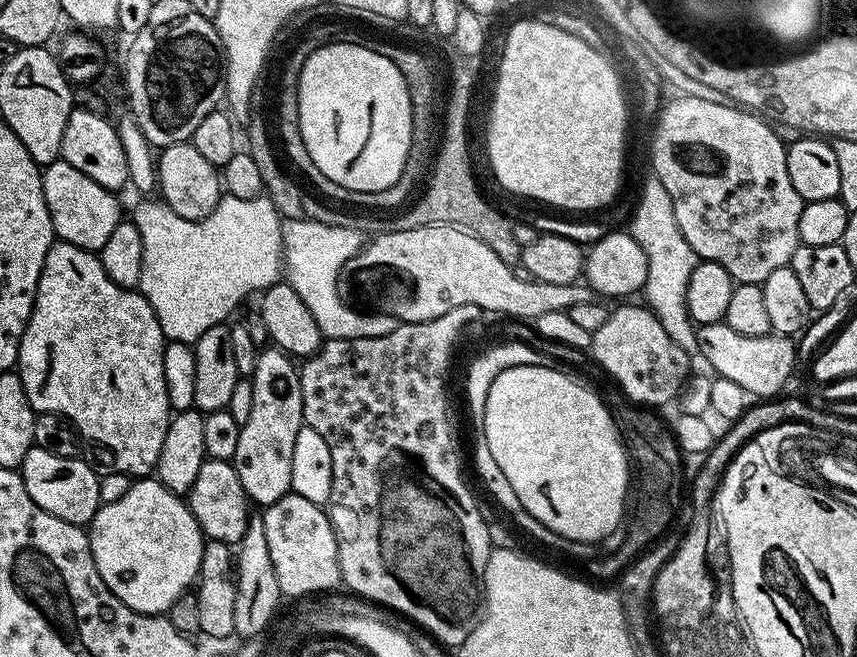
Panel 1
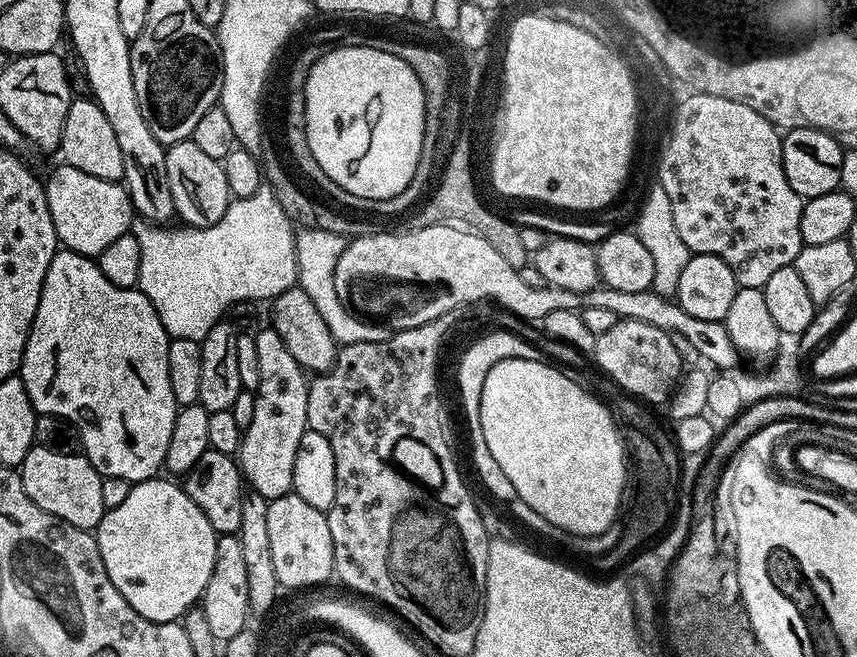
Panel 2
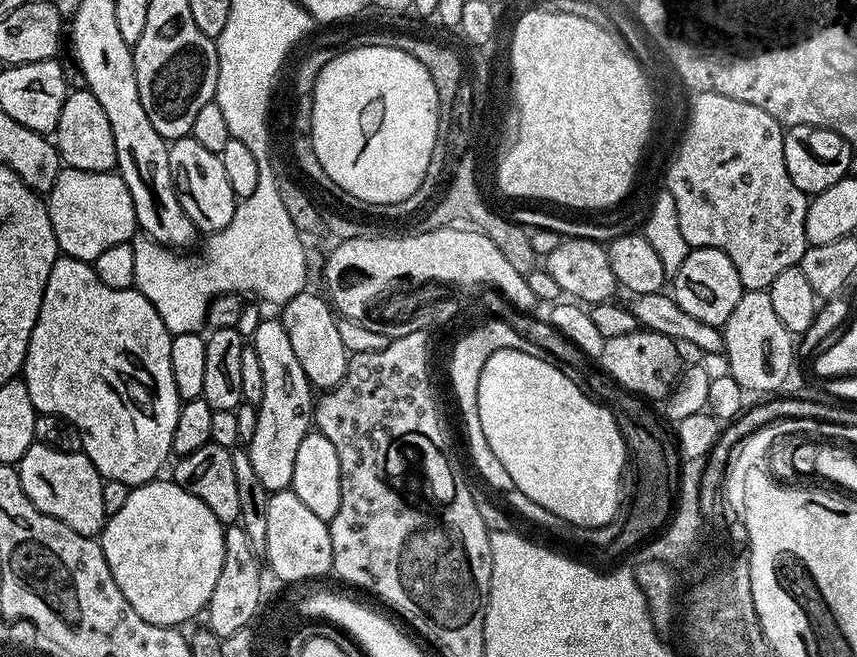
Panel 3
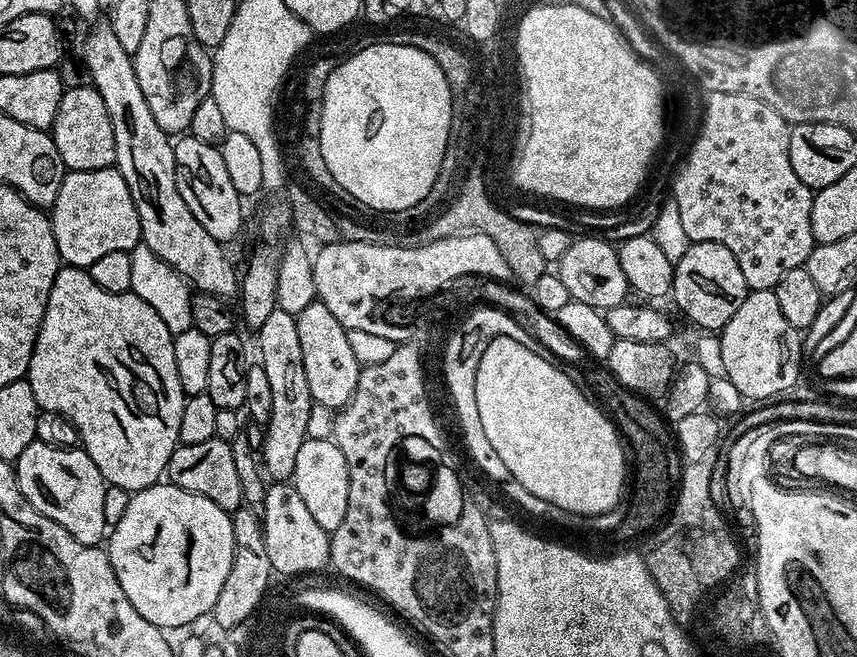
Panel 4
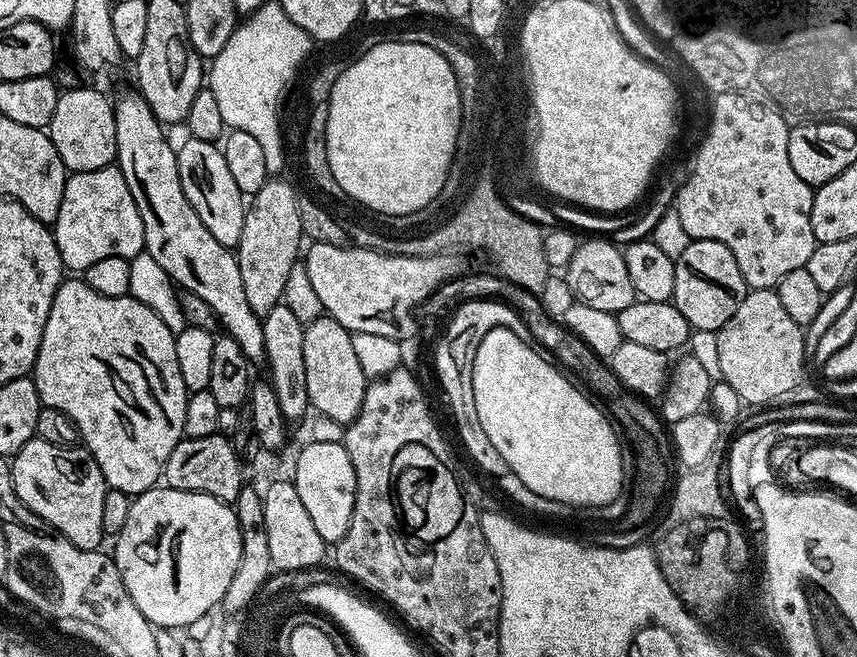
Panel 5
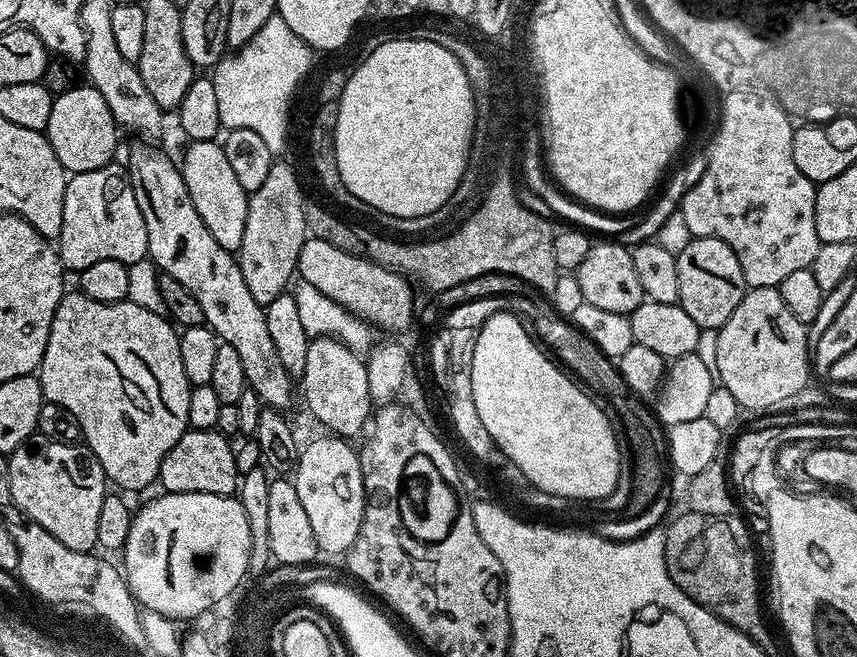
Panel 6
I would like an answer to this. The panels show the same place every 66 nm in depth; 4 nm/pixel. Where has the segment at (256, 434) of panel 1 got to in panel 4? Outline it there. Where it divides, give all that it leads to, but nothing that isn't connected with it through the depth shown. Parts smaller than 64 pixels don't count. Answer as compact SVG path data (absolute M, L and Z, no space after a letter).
M277 306L268 315L255 338L260 347L258 363L265 368L271 387L271 411L263 429L262 468L269 477L272 475L273 481L288 482L292 479L298 450L302 450L302 442L309 439L308 423L312 420L312 408L314 409L310 386L306 382L306 366L302 366L302 346L299 344L296 317Z

